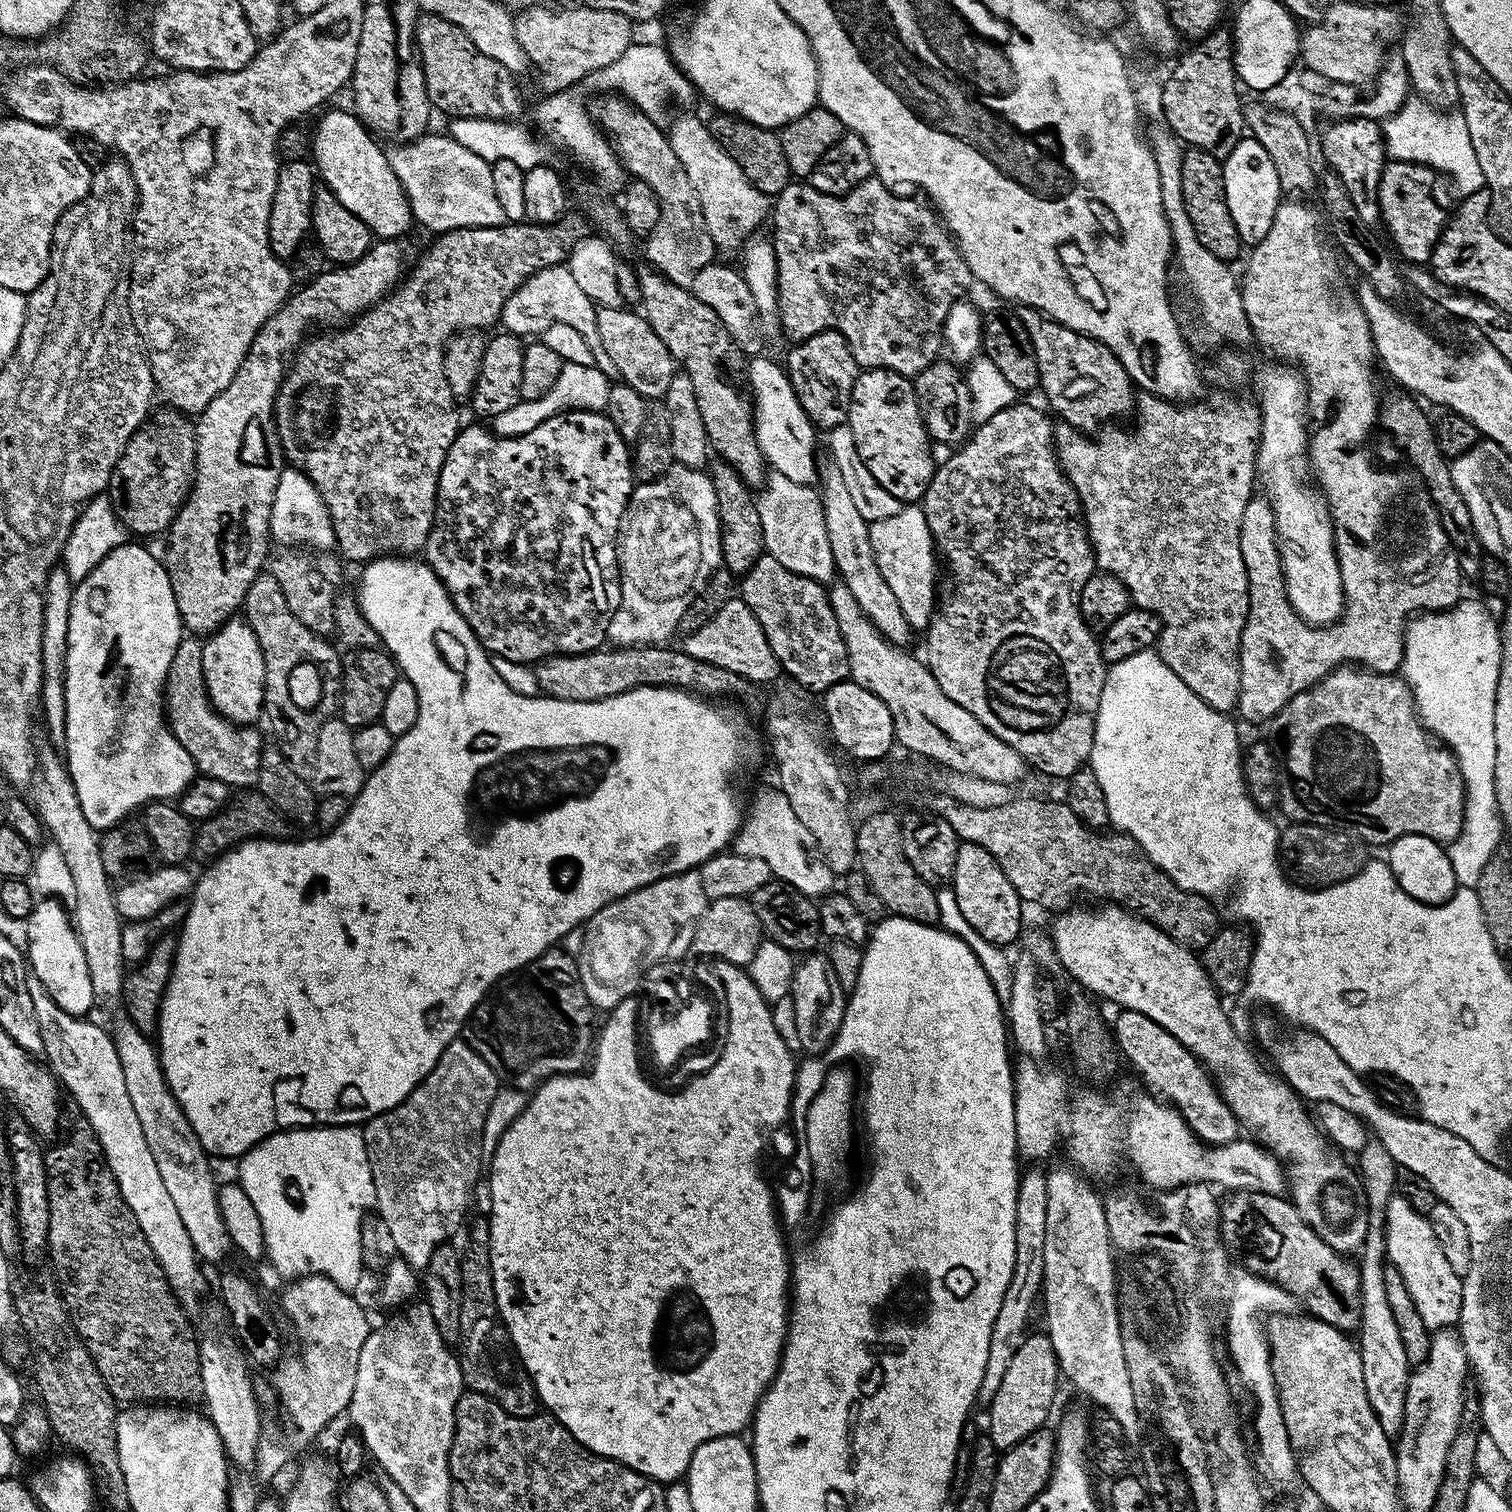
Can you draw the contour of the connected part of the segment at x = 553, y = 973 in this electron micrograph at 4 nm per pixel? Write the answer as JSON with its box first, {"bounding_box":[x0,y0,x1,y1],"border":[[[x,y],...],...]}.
{"bounding_box":[470,950,594,1090],"border":[[[560,950],[544,952],[527,968],[509,975],[503,981],[501,996],[493,995],[492,1020],[484,1020],[483,1007],[475,1008],[470,1017],[471,1039],[479,1045],[478,1051],[497,1077],[508,1076],[507,1083],[521,1090],[535,1090],[552,1076],[571,1076],[585,1071],[590,1057],[594,1052],[592,1044],[592,1003],[586,998],[586,990],[580,981],[580,966],[575,955],[567,956]]]}

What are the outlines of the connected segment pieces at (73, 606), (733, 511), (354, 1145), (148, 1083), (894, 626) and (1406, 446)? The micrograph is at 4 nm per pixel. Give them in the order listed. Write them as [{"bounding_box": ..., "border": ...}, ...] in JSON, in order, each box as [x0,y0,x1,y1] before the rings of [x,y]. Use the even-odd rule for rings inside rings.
[{"bounding_box":[62,542,198,830],"border":[[[125,542],[116,549],[110,550],[90,571],[89,576],[73,587],[70,602],[70,630],[66,654],[66,742],[62,752],[66,757],[68,773],[74,782],[74,790],[78,794],[78,802],[82,802],[82,814],[86,814],[86,822],[90,822],[90,826],[97,830],[116,827],[127,817],[124,815],[134,811],[136,807],[139,809],[149,802],[168,802],[173,798],[179,798],[198,775],[190,754],[182,750],[182,742],[178,742],[178,738],[174,738],[174,734],[169,730],[164,711],[166,674],[170,670],[170,662],[174,659],[174,650],[178,650],[178,642],[182,639],[182,621],[178,614],[178,606],[174,602],[174,590],[163,563],[157,557],[155,560],[140,545],[143,543],[132,543],[136,544]]]},{"bounding_box":[710,459,765,578],"border":[[[721,459],[715,463],[711,465],[710,475],[720,519],[720,558],[723,567],[729,568],[733,577],[740,578],[750,570],[750,566],[754,566],[754,562],[758,562],[760,556],[765,555],[762,522],[758,518],[753,489],[734,470],[734,466]]]},{"bounding_box":[238,1126,374,1293],"border":[[[313,1126],[311,1128],[289,1128],[277,1130],[263,1140],[261,1144],[255,1144],[249,1152],[239,1157],[240,1176],[238,1182],[250,1194],[250,1202],[254,1202],[254,1210],[258,1210],[258,1218],[262,1218],[262,1230],[264,1231],[264,1250],[266,1260],[276,1267],[280,1276],[287,1278],[299,1278],[301,1276],[325,1276],[338,1285],[344,1292],[355,1293],[360,1279],[364,1276],[364,1244],[360,1241],[360,1223],[364,1220],[364,1207],[369,1207],[374,1197],[374,1182],[370,1162],[364,1145],[364,1133],[356,1126]]]},{"bounding_box":[104,999,234,1265],"border":[[[107,999],[104,1006],[107,1006],[104,1012],[109,1017],[106,1031],[118,1052],[119,1065],[125,1075],[126,1091],[133,1103],[134,1114],[141,1123],[146,1146],[157,1163],[158,1174],[181,1215],[182,1224],[194,1244],[197,1256],[207,1265],[218,1264],[232,1254],[234,1249],[218,1210],[218,1182],[214,1180],[211,1157],[198,1142],[184,1112],[174,1102],[172,1091],[160,1068],[159,1053],[155,1045],[134,1026],[119,999]]]},{"bounding_box":[818,466,910,646],"border":[[[835,466],[827,467],[821,469],[818,488],[824,501],[826,532],[830,534],[830,550],[834,554],[839,579],[850,590],[850,594],[854,594],[858,606],[862,606],[881,636],[895,646],[904,646],[910,635],[908,620],[902,614],[898,598],[894,598],[894,590],[886,586],[886,578],[882,578],[878,570],[878,562],[870,546],[869,521],[858,514],[858,509],[850,498],[850,490],[846,490],[846,482],[842,482],[842,474]]]},{"bounding_box":[1378,394,1482,577],"border":[[[1412,394],[1392,396],[1381,403],[1378,413],[1378,424],[1384,432],[1404,451],[1409,460],[1411,471],[1419,476],[1420,481],[1427,488],[1430,498],[1436,507],[1438,522],[1442,522],[1442,530],[1446,530],[1446,538],[1450,538],[1453,548],[1460,557],[1460,571],[1465,577],[1479,577],[1480,557],[1482,549],[1480,539],[1476,536],[1474,526],[1470,522],[1470,509],[1466,506],[1462,494],[1458,494],[1458,486],[1454,486],[1451,478],[1452,465],[1449,457],[1440,455],[1440,444],[1436,441],[1433,421],[1428,421],[1426,413],[1420,409],[1421,401]]]}]

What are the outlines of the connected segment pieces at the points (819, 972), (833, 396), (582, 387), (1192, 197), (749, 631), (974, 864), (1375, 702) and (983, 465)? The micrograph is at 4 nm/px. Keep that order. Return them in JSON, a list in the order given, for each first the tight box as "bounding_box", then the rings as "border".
[{"bounding_box":[790,954,846,1054],"border":[[[808,954],[797,963],[790,998],[794,1002],[794,1018],[798,1018],[800,1048],[808,1054],[823,1053],[838,1034],[846,1007],[846,994],[838,986],[838,978],[834,978],[827,955]]]},{"bounding_box":[786,332,862,430],"border":[[[819,332],[791,345],[786,371],[802,410],[817,429],[831,430],[848,423],[854,382],[862,369],[840,332]]]},{"bounding_box":[491,363,611,436],"border":[[[565,363],[558,374],[558,382],[554,382],[554,386],[550,386],[550,390],[542,394],[542,398],[521,400],[513,408],[506,410],[506,414],[498,414],[491,421],[491,431],[497,436],[521,436],[530,434],[534,426],[542,426],[542,422],[559,416],[562,412],[604,412],[608,406],[611,389],[609,376],[595,364],[578,366]]]},{"bounding_box":[1182,146,1242,262],"border":[[[1193,146],[1185,147],[1182,158],[1182,198],[1186,202],[1186,214],[1190,214],[1190,222],[1194,222],[1194,234],[1198,234],[1198,242],[1214,254],[1214,258],[1225,262],[1232,259],[1242,249],[1242,241],[1238,234],[1238,226],[1234,226],[1234,218],[1230,218],[1230,210],[1224,197],[1224,166],[1221,157],[1215,151]]]},{"bounding_box":[682,598,782,686],"border":[[[733,598],[698,630],[687,633],[683,637],[682,651],[690,654],[690,658],[698,658],[702,662],[710,662],[714,666],[722,666],[722,670],[730,670],[744,680],[751,680],[753,685],[760,686],[776,675],[781,675],[782,669],[774,650],[770,650],[770,642],[766,642],[766,634],[762,634],[762,626],[758,626],[758,618],[746,606],[746,602]]]},{"bounding_box":[950,842,1022,946],"border":[[[963,842],[958,846],[958,854],[954,862],[954,874],[950,885],[952,893],[954,893],[959,910],[966,922],[970,924],[988,943],[997,946],[1007,946],[1021,939],[1022,927],[1020,928],[1020,907],[1022,901],[1020,895],[1017,894],[1016,888],[1010,886],[1010,878],[1006,878],[1006,874],[1002,874],[1002,866],[998,866],[990,853],[982,850],[982,846],[977,844],[965,844]]]},{"bounding_box":[1274,666,1464,846],"border":[[[1352,666],[1335,668],[1328,676],[1323,676],[1311,688],[1302,690],[1286,707],[1274,717],[1274,724],[1284,731],[1284,756],[1282,752],[1282,775],[1278,780],[1278,808],[1284,811],[1289,821],[1308,822],[1319,818],[1325,825],[1339,826],[1343,831],[1352,833],[1357,840],[1365,845],[1382,844],[1389,846],[1403,835],[1425,835],[1447,846],[1456,840],[1464,828],[1464,780],[1460,777],[1460,768],[1456,758],[1435,739],[1431,732],[1420,723],[1416,710],[1416,702],[1407,682],[1396,674],[1373,672],[1365,674]]]},{"bounding_box":[922,402,1106,782],"border":[[[1014,402],[998,410],[994,418],[977,423],[971,435],[949,455],[948,460],[938,465],[928,483],[922,501],[924,517],[926,526],[930,526],[932,543],[939,559],[943,563],[944,560],[948,563],[948,572],[952,575],[952,593],[945,600],[943,597],[936,611],[932,613],[932,621],[923,633],[925,636],[922,656],[934,682],[942,686],[942,694],[946,694],[950,702],[958,702],[962,710],[970,710],[970,714],[974,714],[974,718],[978,718],[978,722],[982,722],[982,726],[990,730],[990,734],[994,734],[1002,742],[1006,742],[1006,746],[1013,748],[1024,759],[1025,765],[1032,767],[1033,764],[1042,775],[1057,776],[1060,782],[1064,782],[1091,761],[1096,712],[1100,708],[1106,675],[1106,665],[1100,654],[1097,633],[1088,627],[1080,613],[1082,586],[1086,586],[1086,582],[1097,571],[1096,557],[1092,555],[1088,529],[1084,527],[1083,519],[1080,517],[1081,505],[1073,496],[1072,481],[1065,476],[1056,455],[1054,424],[1048,421],[1049,413],[1043,407],[1040,409],[1032,404],[1020,403]]]}]

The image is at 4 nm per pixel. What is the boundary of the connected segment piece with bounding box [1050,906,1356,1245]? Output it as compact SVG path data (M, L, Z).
M1096 906L1100 907L1096 909L1076 907L1061 911L1057 915L1060 917L1050 927L1052 945L1060 959L1061 969L1065 973L1068 971L1080 983L1077 985L1093 997L1101 996L1117 1004L1115 1007L1120 1010L1129 1008L1146 1014L1195 1054L1215 1080L1228 1109L1245 1129L1256 1128L1255 1139L1286 1166L1286 1192L1298 1214L1302 1214L1304 1221L1314 1230L1314 1234L1318 1234L1318 1238L1322 1238L1322 1242L1335 1245L1340 1224L1352 1224L1356 1220L1355 1198L1342 1185L1336 1184L1340 1180L1341 1157L1333 1151L1328 1139L1316 1127L1309 1109L1308 1112L1304 1109L1305 1101L1279 1075L1271 1072L1271 1076L1256 1061L1247 1042L1232 1029L1232 1020L1227 1010L1220 1005L1221 997L1212 987L1201 957L1193 949L1185 948L1177 940L1159 932L1149 920L1142 920L1119 906Z

